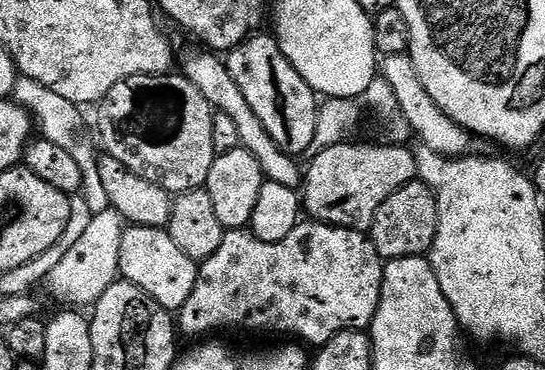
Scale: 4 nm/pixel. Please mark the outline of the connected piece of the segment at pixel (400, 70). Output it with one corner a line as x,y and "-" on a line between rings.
408,53
384,56
379,63
379,75
380,78
387,81
388,85
391,85
391,90
395,93
395,100
398,102
400,118
408,124
408,130
413,135
417,134
421,138
420,146
433,149
437,155
444,155
447,159
459,159
474,154
474,136
470,135
468,131
464,131
455,121
451,121
451,117
447,117
443,113
443,109
439,109
439,105
435,105
435,101
431,101
427,89
423,89
423,81
419,81
419,73
415,73
413,58

